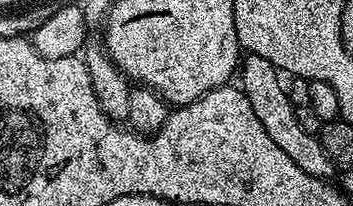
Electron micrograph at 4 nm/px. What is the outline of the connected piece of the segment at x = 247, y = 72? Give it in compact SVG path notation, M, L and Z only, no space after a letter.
M248 53L239 60L238 86L250 101L258 121L262 121L266 137L270 137L270 141L274 141L274 145L278 145L278 149L282 149L282 153L286 153L286 157L290 157L290 161L298 165L298 169L310 173L310 177L331 180L337 174L336 166L330 161L330 157L326 157L326 149L322 149L319 138L308 135L306 129L298 125L296 108L288 99L285 80L280 78L282 75L278 68L262 57Z

